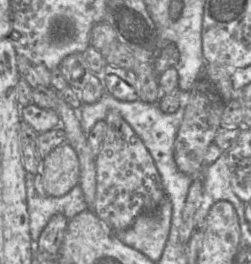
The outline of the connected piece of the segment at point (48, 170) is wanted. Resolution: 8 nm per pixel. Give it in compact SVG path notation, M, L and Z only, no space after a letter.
M66 142L54 148L40 168L46 195L61 197L79 183L80 163L75 150Z

